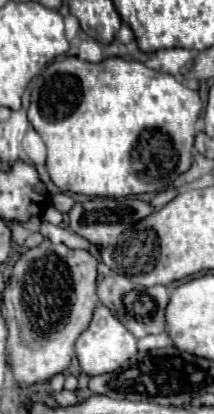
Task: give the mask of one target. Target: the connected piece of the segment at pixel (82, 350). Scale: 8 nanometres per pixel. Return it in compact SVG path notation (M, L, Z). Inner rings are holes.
M98 304L96 310L94 310L94 316L92 316L90 326L76 340L76 356L78 356L80 368L88 376L106 374L106 372L118 370L126 360L134 358L136 354L138 354L136 338L126 330L126 326L104 304Z

